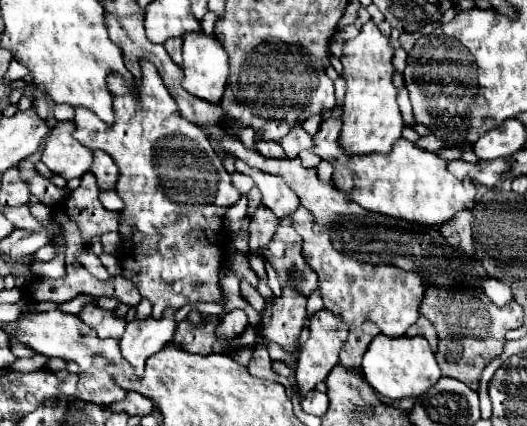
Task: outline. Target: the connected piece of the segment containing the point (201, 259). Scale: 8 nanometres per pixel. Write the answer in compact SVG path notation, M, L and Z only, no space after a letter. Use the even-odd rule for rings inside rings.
M140 61L142 77L136 85L138 93L130 91L124 77L118 73L108 75L108 87L114 97L114 125L106 125L86 107L74 107L74 137L88 149L106 151L118 165L120 177L116 191L126 203L122 209L122 225L134 229L130 235L124 235L124 249L134 245L134 261L138 263L138 273L124 273L134 279L140 295L152 303L152 317L162 315L166 307L180 309L192 301L220 301L218 289L218 265L226 257L224 237L222 237L222 207L238 201L240 193L232 187L230 175L226 173L222 161L208 143L206 133L192 121L184 119L178 111L176 101L168 93L158 69L150 61Z

